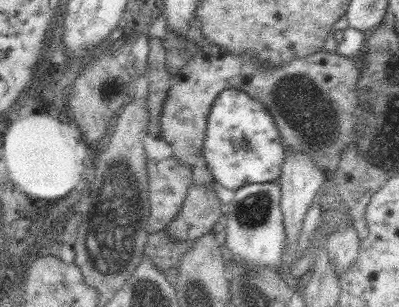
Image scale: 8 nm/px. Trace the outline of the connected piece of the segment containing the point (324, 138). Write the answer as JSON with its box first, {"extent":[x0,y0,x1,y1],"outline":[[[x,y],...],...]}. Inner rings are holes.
{"extent":[160,39,373,170],"outline":[[[204,39],[205,43],[201,47],[201,51],[198,51],[176,75],[171,76],[163,115],[160,118],[161,138],[169,143],[173,149],[174,158],[181,163],[190,165],[191,155],[202,151],[212,105],[219,93],[227,88],[243,90],[263,103],[279,128],[286,152],[287,149],[306,151],[316,166],[322,170],[336,165],[343,150],[362,135],[368,126],[365,123],[373,123],[373,115],[363,111],[363,108],[359,107],[359,103],[357,103],[360,69],[357,69],[357,65],[346,56],[323,49],[317,51],[317,54],[313,54],[310,59],[307,56],[307,58],[294,59],[285,66],[267,66],[267,64],[261,64],[253,54],[249,54],[249,51],[241,51],[241,54],[233,55],[229,51],[215,47],[215,44],[211,44],[209,39]]]}

